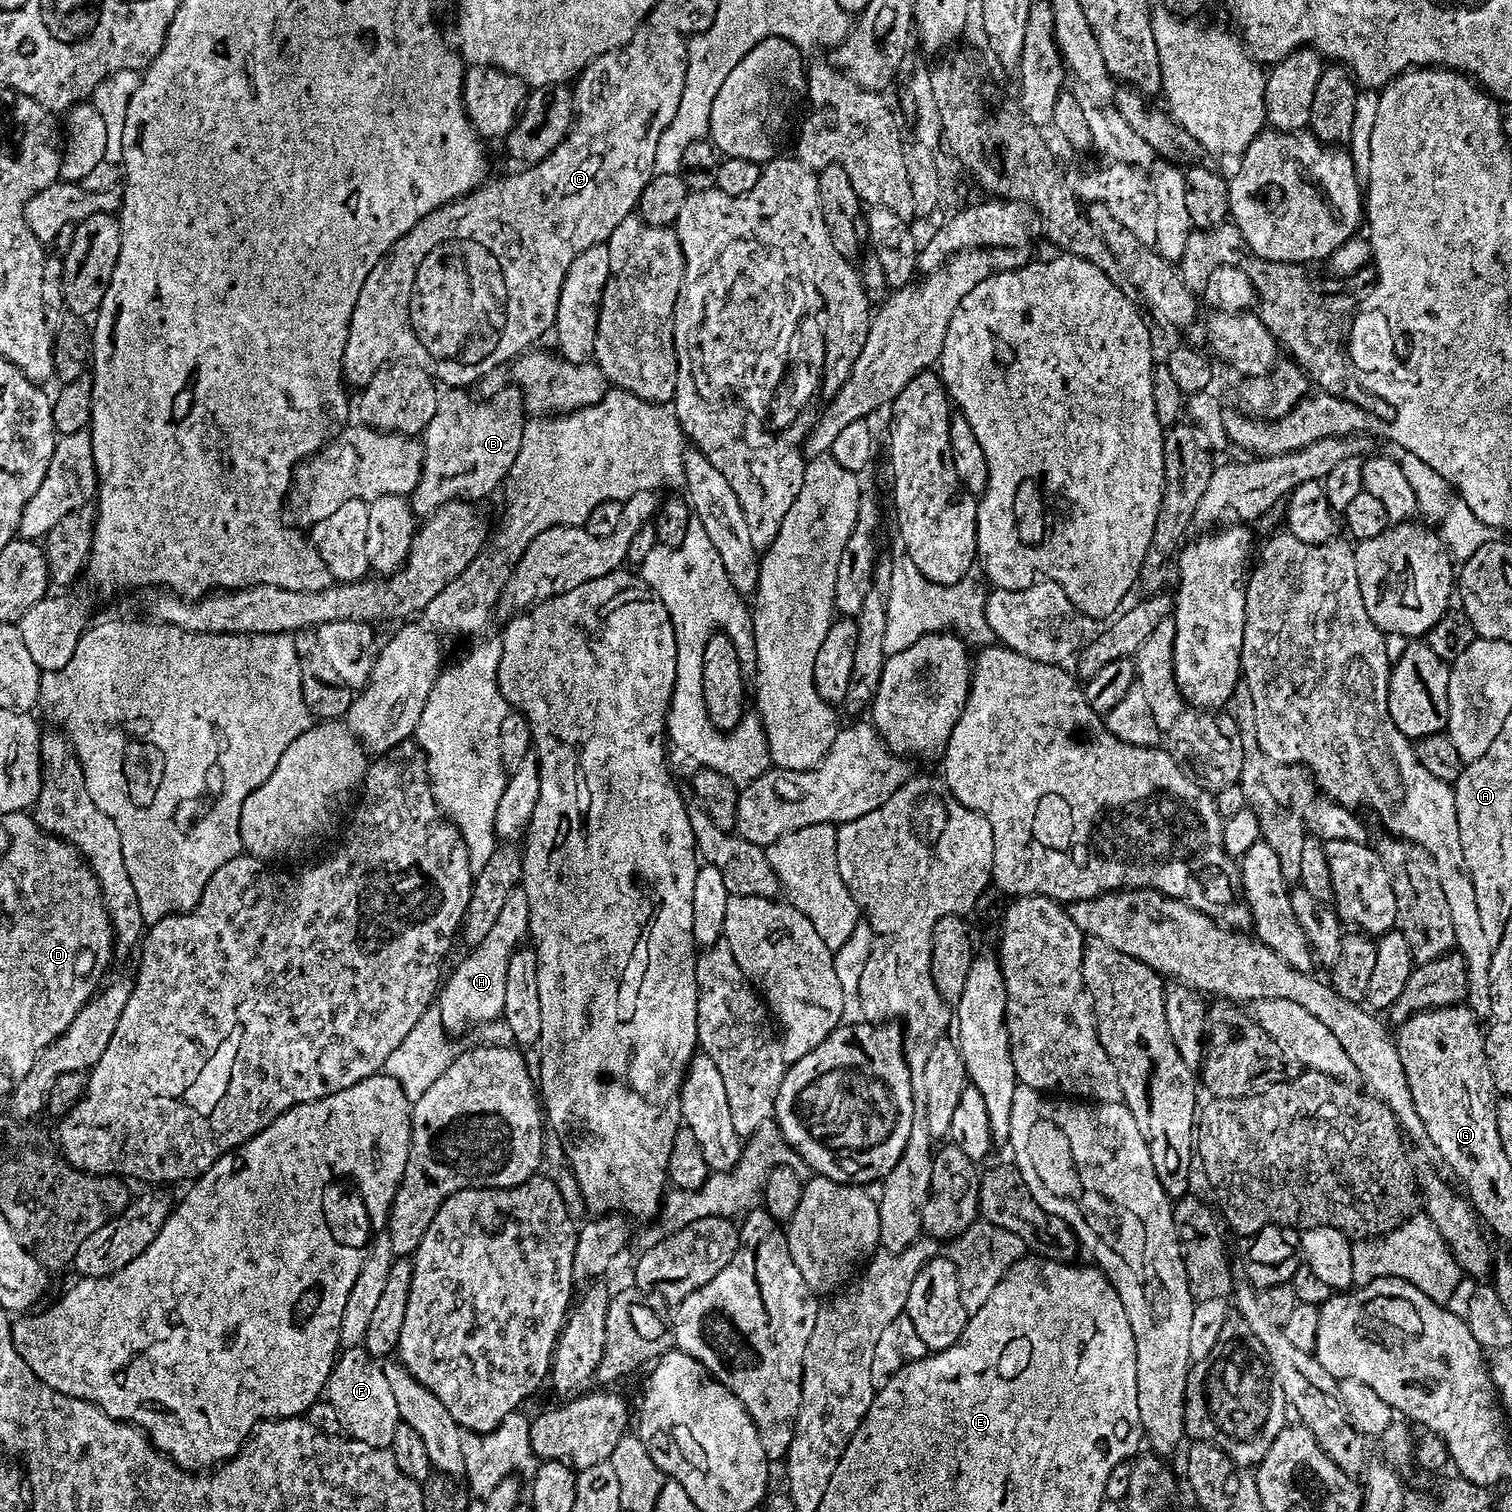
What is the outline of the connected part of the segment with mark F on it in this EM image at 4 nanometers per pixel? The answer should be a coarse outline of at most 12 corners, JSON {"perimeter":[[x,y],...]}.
{"perimeter":[[339,1353],[326,1400],[347,1435],[391,1449],[402,1423],[383,1367]]}

